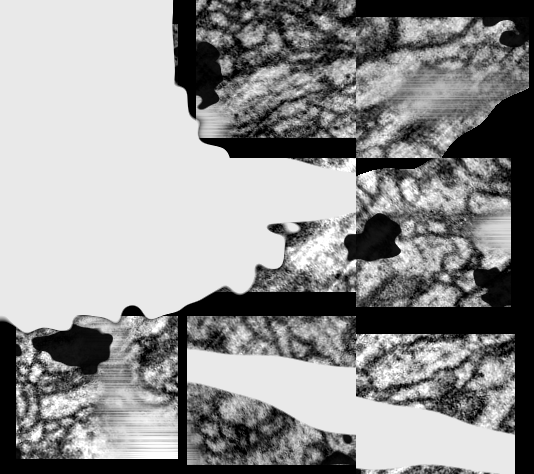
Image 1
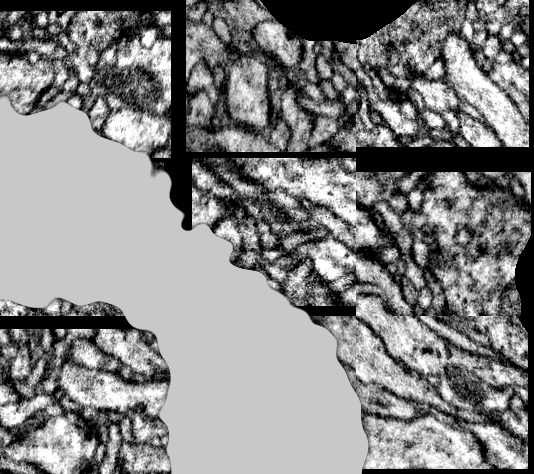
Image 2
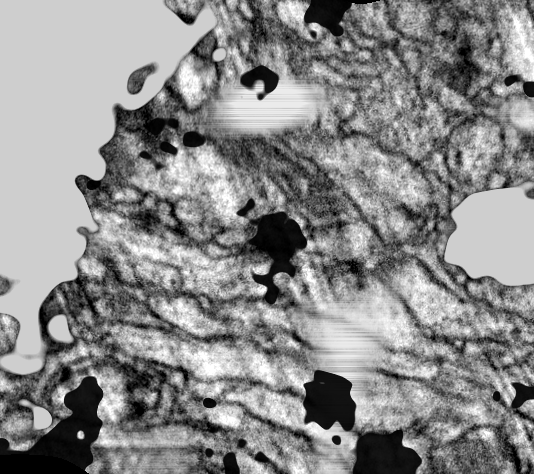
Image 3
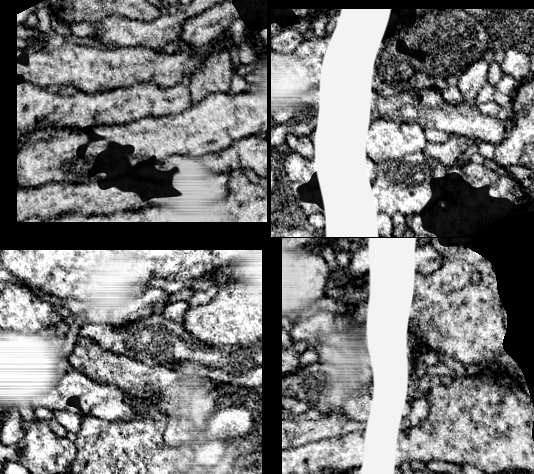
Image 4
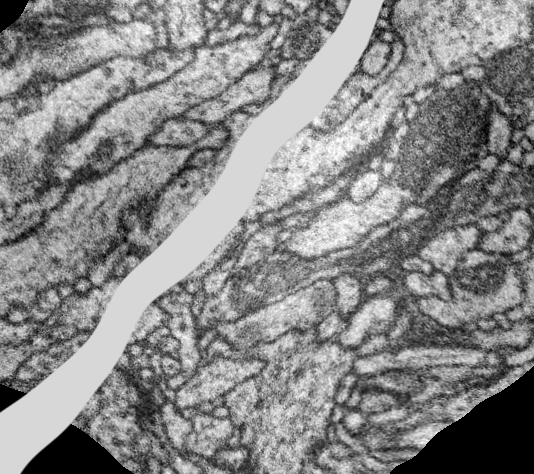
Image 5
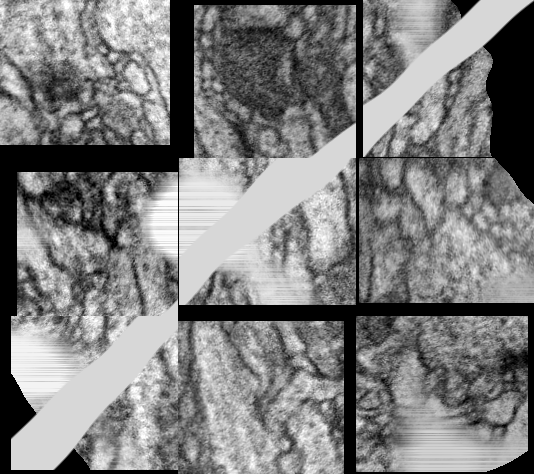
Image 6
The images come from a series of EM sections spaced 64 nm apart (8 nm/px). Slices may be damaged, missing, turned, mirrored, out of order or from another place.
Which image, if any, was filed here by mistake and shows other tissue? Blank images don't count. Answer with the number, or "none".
none

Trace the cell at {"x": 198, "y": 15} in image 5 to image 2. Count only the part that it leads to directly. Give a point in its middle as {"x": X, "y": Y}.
{"x": 143, "y": 429}

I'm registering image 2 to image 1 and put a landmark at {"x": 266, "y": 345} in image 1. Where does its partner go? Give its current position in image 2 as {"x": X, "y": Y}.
{"x": 239, "y": 243}

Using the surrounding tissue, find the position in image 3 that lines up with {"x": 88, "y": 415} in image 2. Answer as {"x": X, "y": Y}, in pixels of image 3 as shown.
{"x": 137, "y": 366}

